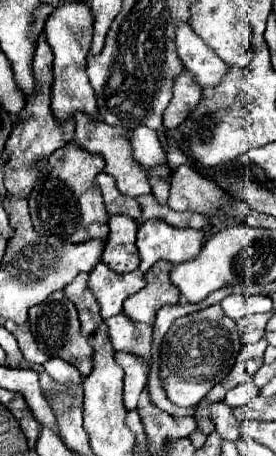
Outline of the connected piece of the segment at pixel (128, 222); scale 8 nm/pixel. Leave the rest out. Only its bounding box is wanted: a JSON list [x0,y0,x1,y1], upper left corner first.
[103,216,139,272]

